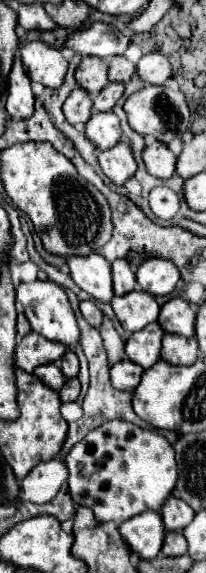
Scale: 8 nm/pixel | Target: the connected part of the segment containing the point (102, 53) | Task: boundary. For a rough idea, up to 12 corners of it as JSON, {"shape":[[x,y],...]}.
{"shape":[[104,21],[74,31],[64,47],[100,57],[122,55],[130,39]]}

